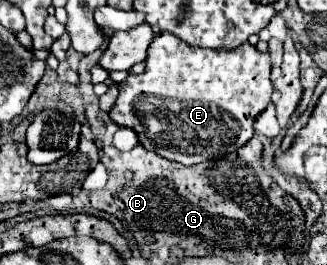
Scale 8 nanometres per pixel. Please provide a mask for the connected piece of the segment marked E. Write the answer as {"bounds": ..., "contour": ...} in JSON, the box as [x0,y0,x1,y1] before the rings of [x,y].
{"bounds":[108,33,270,165],"contour":[[[156,33],[144,63],[144,73],[128,73],[128,77],[120,83],[120,95],[108,113],[110,121],[118,127],[130,127],[136,131],[140,143],[148,151],[182,165],[196,165],[240,149],[254,135],[254,119],[270,103],[270,55],[258,51],[248,41],[232,51],[212,51],[192,47],[168,33]]]}

